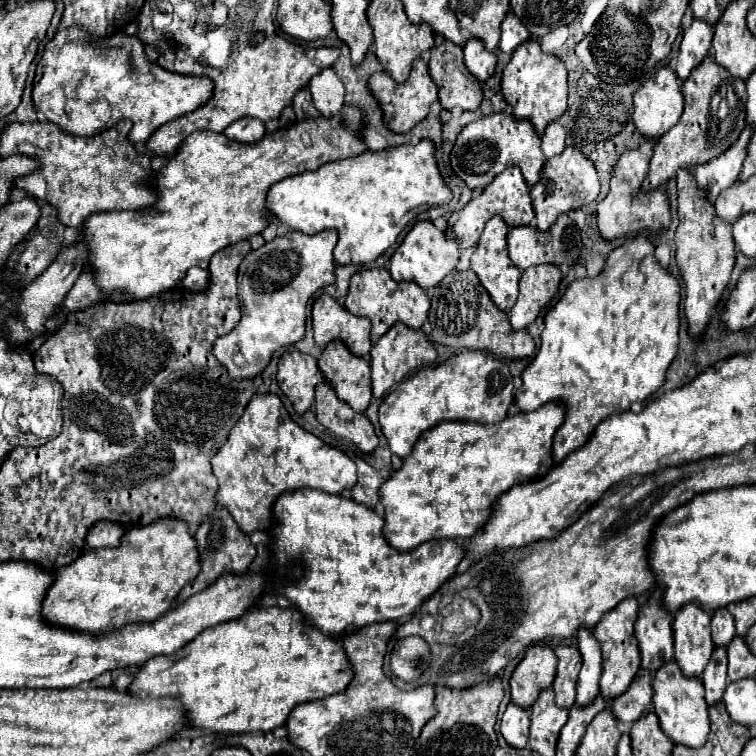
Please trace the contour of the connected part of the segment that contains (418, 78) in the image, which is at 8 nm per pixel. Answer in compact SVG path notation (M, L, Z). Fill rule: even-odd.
M416 60L414 70L412 70L412 76L410 76L410 80L406 80L404 84L396 84L396 82L392 80L392 76L388 76L386 72L376 72L376 74L372 74L370 80L368 80L368 90L370 90L370 94L378 100L380 108L382 108L384 126L386 126L390 132L396 132L396 134L410 132L420 120L424 120L424 118L428 116L430 104L438 100L438 86L436 86L434 80L430 78L428 66L426 66L422 60Z

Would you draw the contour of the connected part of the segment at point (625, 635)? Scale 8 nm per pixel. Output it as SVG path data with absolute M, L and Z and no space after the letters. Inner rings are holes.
M628 598L624 602L620 602L612 612L608 612L608 616L604 616L604 620L600 620L600 624L594 628L594 638L600 642L600 650L602 650L602 676L600 676L600 694L608 700L618 698L620 694L624 694L636 672L640 670L640 650L634 638L634 622L640 610L640 602L636 598Z

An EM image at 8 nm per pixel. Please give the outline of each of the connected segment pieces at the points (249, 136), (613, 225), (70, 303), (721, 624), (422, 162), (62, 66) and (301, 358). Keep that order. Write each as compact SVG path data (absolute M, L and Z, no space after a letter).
M240 118L234 124L230 124L224 130L224 134L230 140L238 140L238 142L244 142L244 144L254 144L254 142L260 142L264 138L266 126L258 118Z
M626 150L618 164L614 166L614 174L610 180L608 196L598 204L598 232L604 240L624 238L630 232L648 230L660 232L668 230L670 226L670 204L664 190L648 190L644 192L642 184L648 176L648 158L640 150Z
M82 272L82 276L76 280L74 288L68 292L64 300L64 310L78 312L78 310L90 308L90 304L94 304L96 300L102 300L100 290L96 288L96 284L92 284L90 272Z
M718 608L712 614L712 640L716 646L728 646L730 640L736 636L734 618L726 608Z
M420 140L416 146L404 144L396 148L386 148L380 152L364 152L352 158L328 162L318 170L306 170L302 174L284 178L276 182L266 198L266 208L288 228L314 234L324 228L334 228L338 232L338 246L334 248L334 260L338 264L370 264L380 254L384 254L404 230L404 226L416 218L420 212L442 206L452 200L452 192L442 180L436 158L434 144L430 140Z
M80 26L60 28L46 44L34 78L32 102L36 110L64 132L92 136L126 118L132 120L128 140L144 144L162 124L210 100L214 84L208 76L184 76L164 70L158 62L146 58L138 36L116 32L94 38L86 32Z
M288 350L278 360L276 380L280 390L292 400L294 410L304 414L312 406L314 388L320 382L318 360L300 350Z

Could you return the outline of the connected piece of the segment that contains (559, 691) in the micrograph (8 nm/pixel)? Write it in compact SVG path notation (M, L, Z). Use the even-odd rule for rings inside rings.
M556 646L554 652L558 656L558 670L552 686L556 692L556 706L572 708L576 698L576 682L582 668L582 656L578 648L572 646Z

